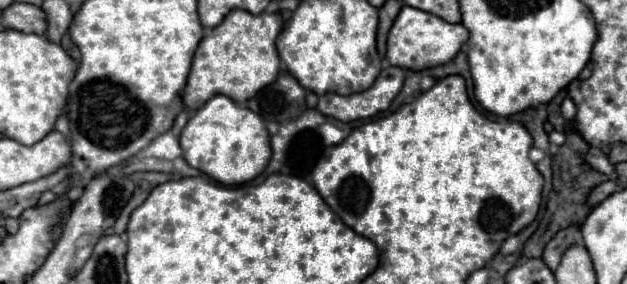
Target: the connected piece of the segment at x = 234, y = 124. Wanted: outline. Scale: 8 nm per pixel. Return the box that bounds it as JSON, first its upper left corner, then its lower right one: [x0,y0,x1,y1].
[180,96,270,186]

